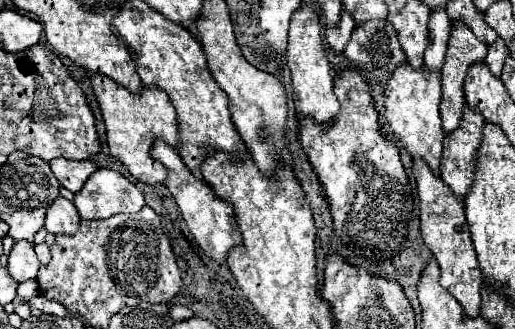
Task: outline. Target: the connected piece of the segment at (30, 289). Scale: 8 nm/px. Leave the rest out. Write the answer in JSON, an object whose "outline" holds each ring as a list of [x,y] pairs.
{"outline":[[[30,279],[30,281],[24,281],[24,283],[18,285],[18,297],[20,299],[28,301],[34,295],[38,295],[38,283],[36,283],[36,279]]]}

